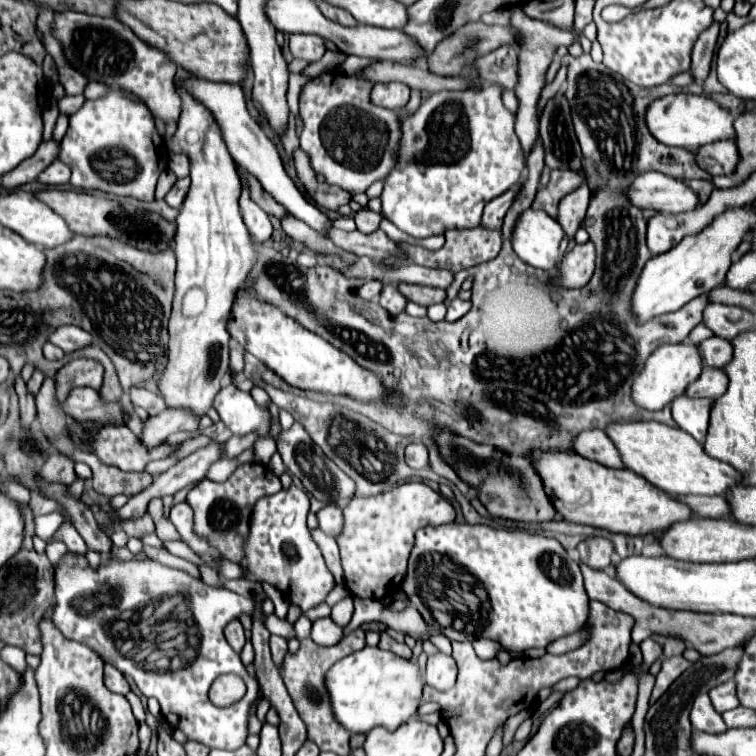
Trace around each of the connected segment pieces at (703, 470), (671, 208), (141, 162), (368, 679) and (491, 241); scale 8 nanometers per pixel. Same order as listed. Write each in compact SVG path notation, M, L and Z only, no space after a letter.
M615 422L605 428L609 440L615 444L625 468L643 476L649 484L659 490L667 490L671 496L681 494L725 494L729 486L733 486L741 476L715 458L709 458L703 452L703 446L681 428L671 428L661 422Z
M645 172L643 176L637 176L635 184L627 190L627 200L637 208L665 214L681 214L697 206L697 194L687 184L661 172Z
M109 92L99 100L87 100L81 110L71 114L69 130L61 140L59 160L63 160L71 168L71 186L75 188L95 188L117 196L133 196L145 202L155 200L157 178L167 168L165 140L157 134L149 108L145 104L127 100L119 92Z
M365 646L339 660L325 678L325 686L331 696L335 718L349 732L367 734L375 726L385 726L387 730L397 730L407 722L421 704L423 678L419 666L411 660L403 660L393 652Z
M481 226L471 228L471 230L447 230L445 232L445 244L439 250L427 250L417 244L407 244L407 242L397 242L401 250L405 250L415 264L427 266L427 268L443 268L451 272L461 272L465 268L477 266L481 262L487 262L495 258L501 250L501 232L497 230L485 230Z

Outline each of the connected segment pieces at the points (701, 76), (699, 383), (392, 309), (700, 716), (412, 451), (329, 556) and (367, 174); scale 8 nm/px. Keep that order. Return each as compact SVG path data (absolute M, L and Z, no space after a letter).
M713 22L711 28L703 30L699 40L695 42L693 48L693 62L691 62L691 74L695 76L697 84L703 84L705 78L709 76L711 70L711 60L713 60L713 52L715 52L715 44L717 44L717 36L719 36L719 22Z
M703 368L701 376L687 388L687 396L691 398L719 398L727 390L727 374L723 368Z
M387 284L387 286L383 288L383 292L381 292L379 304L381 304L389 314L399 314L399 312L403 312L407 300L405 300L405 296L403 296L395 286L389 286L389 284Z
M701 694L695 698L693 708L691 708L691 726L695 730L711 732L711 734L719 734L719 732L727 730L721 714L713 708L707 694Z
M411 442L405 448L405 460L411 468L419 470L419 468L427 468L429 466L429 452L425 448L423 442Z
M319 528L311 530L311 536L313 536L313 540L317 542L317 546L321 548L323 558L325 558L325 562L327 562L327 568L333 572L333 576L335 576L337 584L343 584L343 568L341 568L341 560L339 560L339 548L337 548L335 540L333 540L331 536L323 534Z
M336 71L326 74L325 80L324 73L311 79L299 94L299 114L303 118L301 148L311 156L317 174L323 174L329 184L335 184L349 194L365 192L373 182L383 180L395 166L395 152L399 152L399 116L393 110L371 104L371 88L373 82L365 78Z

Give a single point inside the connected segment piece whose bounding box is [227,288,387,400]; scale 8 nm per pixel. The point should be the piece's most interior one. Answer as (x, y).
(302, 359)

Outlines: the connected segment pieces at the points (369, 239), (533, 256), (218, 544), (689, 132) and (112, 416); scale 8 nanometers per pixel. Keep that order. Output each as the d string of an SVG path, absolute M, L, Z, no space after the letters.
M331 228L331 242L347 252L353 252L357 256L369 256L373 260L389 258L397 252L401 252L393 240L387 238L383 230L375 230L371 234L363 234L359 230L343 232L337 228Z
M527 208L513 228L511 244L515 254L529 266L555 270L567 250L567 234L547 212Z
M255 462L239 466L225 482L213 482L209 478L203 478L187 494L187 502L195 512L195 532L199 532L199 536L207 536L207 542L213 548L219 548L221 556L229 558L231 562L239 562L243 558L243 542L249 534L249 518L255 502L279 490L279 478L267 466Z
M669 94L659 100L653 100L651 106L647 108L647 128L651 136L655 136L659 142L667 146L679 146L687 150L697 150L703 144L715 142L715 140L725 140L725 138L735 138L733 132L733 116L729 110L723 110L717 102L713 102L707 96L697 96L697 94Z
M73 388L63 402L63 412L75 422L97 420L97 422L125 422L125 414L119 402L105 402L93 388Z

